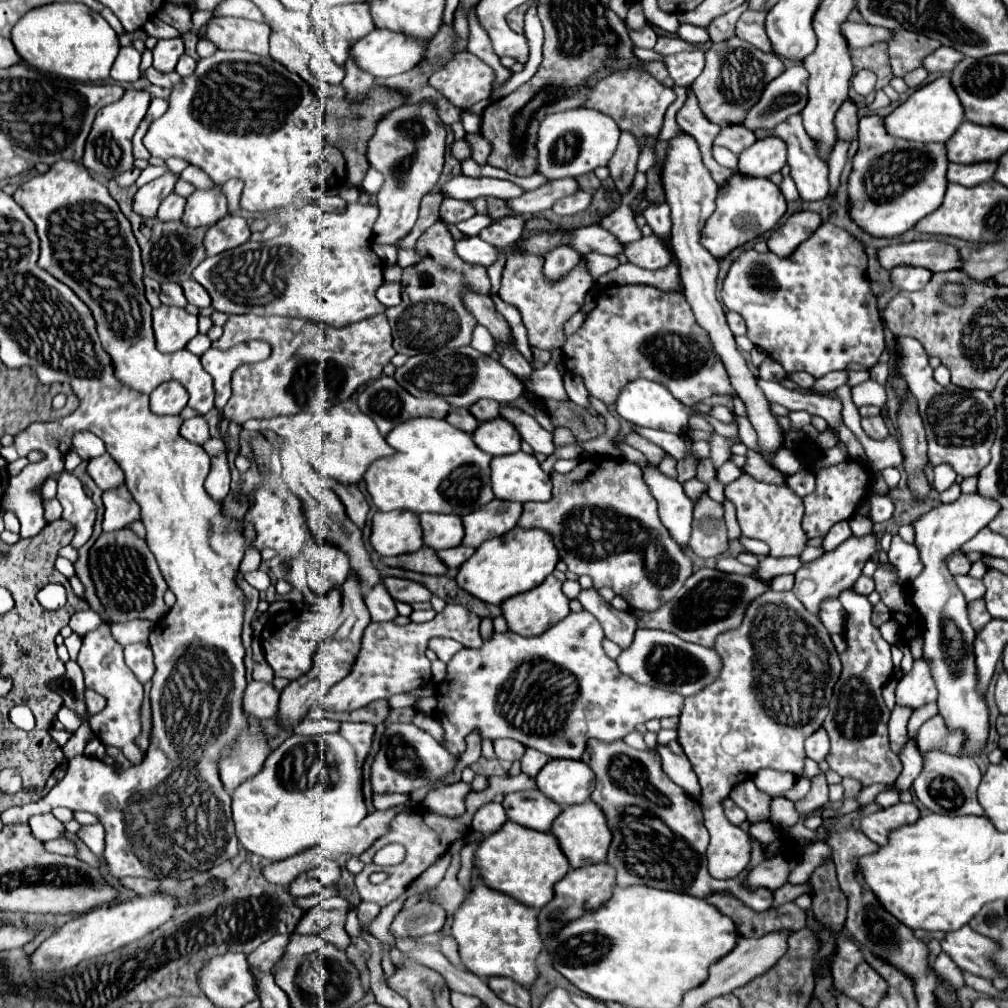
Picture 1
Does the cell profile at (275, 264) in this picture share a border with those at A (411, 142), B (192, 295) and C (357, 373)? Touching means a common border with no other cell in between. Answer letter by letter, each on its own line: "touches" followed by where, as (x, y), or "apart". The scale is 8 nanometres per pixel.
A: touches (372, 229)
B: touches (204, 289)
C: touches (306, 319)

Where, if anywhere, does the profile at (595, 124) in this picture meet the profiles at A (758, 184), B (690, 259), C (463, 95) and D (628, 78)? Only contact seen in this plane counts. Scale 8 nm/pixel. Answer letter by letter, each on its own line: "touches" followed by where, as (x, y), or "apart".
A: apart
B: apart
C: apart
D: touches (606, 115)

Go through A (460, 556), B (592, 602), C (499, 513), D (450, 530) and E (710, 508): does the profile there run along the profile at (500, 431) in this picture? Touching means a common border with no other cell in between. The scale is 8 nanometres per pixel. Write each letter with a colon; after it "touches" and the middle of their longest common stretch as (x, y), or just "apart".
A: apart
B: apart
C: apart
D: apart
E: apart

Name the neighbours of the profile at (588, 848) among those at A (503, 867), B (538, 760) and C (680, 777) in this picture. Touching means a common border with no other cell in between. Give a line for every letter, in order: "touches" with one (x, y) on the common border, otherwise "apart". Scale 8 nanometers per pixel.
A: touches (561, 848)
B: apart
C: apart

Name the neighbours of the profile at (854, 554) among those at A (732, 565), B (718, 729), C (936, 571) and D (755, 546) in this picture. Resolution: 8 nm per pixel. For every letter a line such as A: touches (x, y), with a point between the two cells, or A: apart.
A: apart
B: touches (803, 603)
C: apart
D: apart

